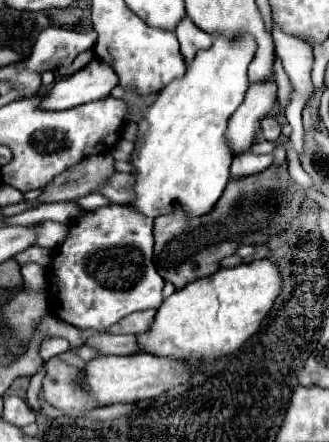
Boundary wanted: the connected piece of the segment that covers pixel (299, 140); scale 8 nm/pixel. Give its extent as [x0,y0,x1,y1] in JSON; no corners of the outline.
[271,22,313,152]

